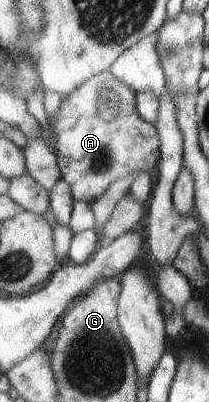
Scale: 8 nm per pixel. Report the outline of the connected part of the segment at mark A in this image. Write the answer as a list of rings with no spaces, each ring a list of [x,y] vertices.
[[[107,70],[81,85],[73,97],[63,103],[63,111],[55,123],[57,135],[51,135],[41,126],[41,137],[55,151],[63,177],[73,187],[76,202],[94,204],[115,181],[141,169],[156,169],[162,156],[159,131],[139,113],[138,91],[134,87]]]

